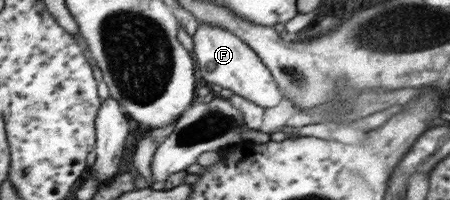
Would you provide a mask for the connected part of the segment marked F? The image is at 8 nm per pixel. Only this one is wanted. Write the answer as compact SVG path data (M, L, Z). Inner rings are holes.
M198 24L196 32L191 37L192 54L199 65L204 85L216 84L220 88L226 88L234 95L242 96L263 109L272 108L274 104L280 102L282 96L276 84L272 82L271 71L247 43L238 40L238 37L228 30L210 24Z

